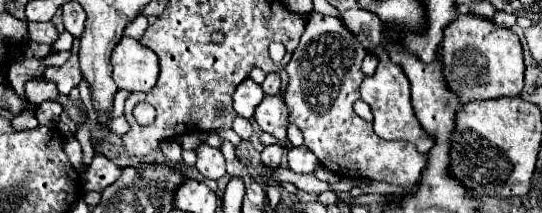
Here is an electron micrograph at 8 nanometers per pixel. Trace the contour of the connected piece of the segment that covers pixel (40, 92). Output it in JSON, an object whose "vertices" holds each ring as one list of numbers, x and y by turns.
{"vertices":[[29,80,25,84,25,94,29,98,29,102,33,104,43,104,45,100,55,100,59,102,59,90,57,84,51,80]]}

